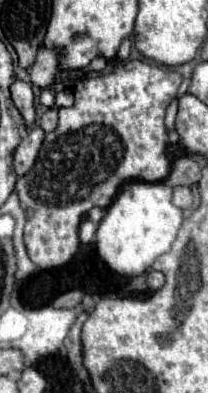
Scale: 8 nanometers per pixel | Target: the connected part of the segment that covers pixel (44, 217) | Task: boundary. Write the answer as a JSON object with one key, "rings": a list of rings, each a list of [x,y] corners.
{"rings":[[[130,60],[114,70],[104,72],[102,76],[76,82],[76,86],[72,88],[72,94],[76,98],[74,106],[60,108],[58,128],[46,134],[34,168],[26,176],[18,178],[16,192],[28,216],[24,242],[30,260],[40,270],[52,270],[72,262],[80,246],[80,242],[72,242],[72,238],[78,238],[82,218],[92,208],[108,208],[112,198],[116,196],[116,190],[120,190],[124,182],[130,182],[132,178],[144,178],[144,182],[162,182],[168,178],[172,162],[166,152],[168,130],[164,124],[164,116],[180,84],[182,74],[178,74],[176,70],[160,68],[156,64],[148,64],[144,60]]]}

